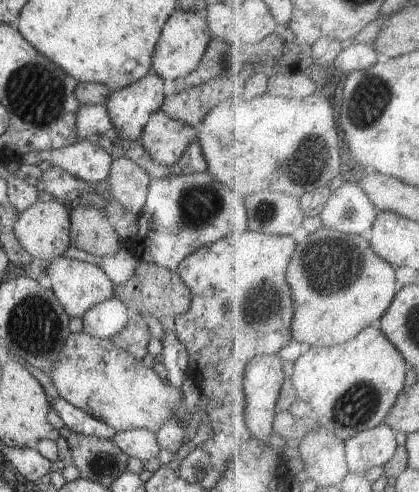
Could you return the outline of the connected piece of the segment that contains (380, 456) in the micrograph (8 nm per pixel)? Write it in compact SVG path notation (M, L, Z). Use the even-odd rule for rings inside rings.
M382 424L348 440L351 472L367 475L372 468L390 463L399 451L397 433L389 424Z

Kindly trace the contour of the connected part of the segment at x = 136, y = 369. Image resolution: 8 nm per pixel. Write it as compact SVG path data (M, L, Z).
M84 331L68 334L64 342L64 350L60 352L48 376L57 389L59 397L67 400L76 408L88 412L99 421L104 421L104 424L117 431L144 429L156 434L172 416L181 415L179 411L183 403L183 393L180 388L174 388L168 382L168 378L166 380L159 378L153 368L148 368L142 360L118 348L111 339L100 340Z

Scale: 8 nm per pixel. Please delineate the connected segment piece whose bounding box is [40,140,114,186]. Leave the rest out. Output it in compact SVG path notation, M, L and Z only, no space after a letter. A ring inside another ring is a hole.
M82 140L54 152L42 152L40 158L48 160L52 167L60 167L68 174L97 186L110 174L114 162L102 146Z

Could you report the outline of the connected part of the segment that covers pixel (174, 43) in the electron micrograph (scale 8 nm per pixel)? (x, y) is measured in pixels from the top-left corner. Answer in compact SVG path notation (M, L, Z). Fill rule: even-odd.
M181 8L174 11L162 27L160 38L156 43L151 60L151 70L164 80L176 80L194 72L204 56L207 46L216 29L211 29L204 16L198 12L184 11Z

